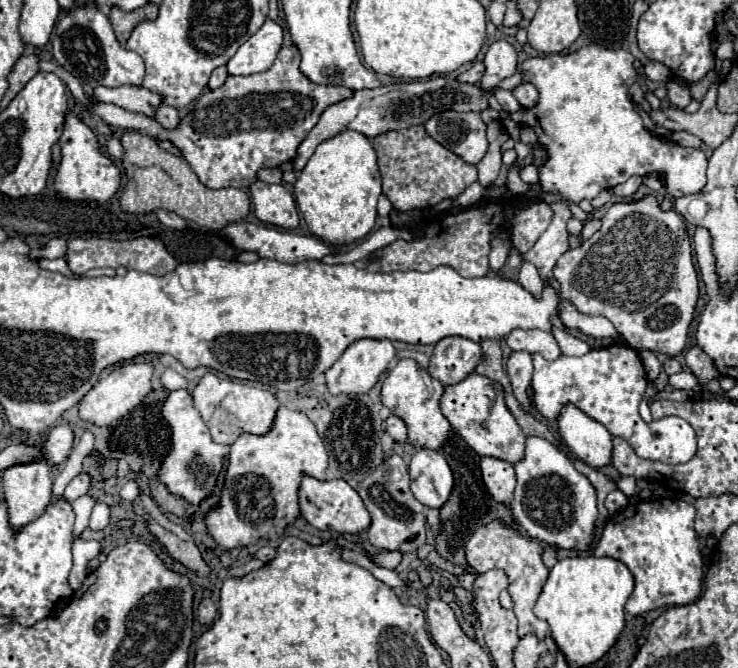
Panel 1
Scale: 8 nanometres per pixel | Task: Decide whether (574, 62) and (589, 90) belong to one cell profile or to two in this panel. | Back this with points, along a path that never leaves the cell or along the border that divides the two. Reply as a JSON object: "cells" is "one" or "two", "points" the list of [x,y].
{"cells":"one","points":[[576,77]]}

